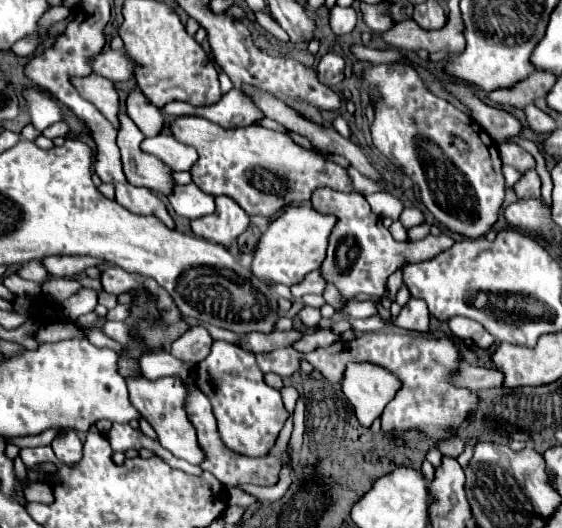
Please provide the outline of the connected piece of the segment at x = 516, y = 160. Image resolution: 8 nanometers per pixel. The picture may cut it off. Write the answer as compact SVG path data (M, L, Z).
M503 142L499 146L499 154L503 158L503 164L511 164L521 172L525 172L529 168L535 168L535 158L515 142Z

